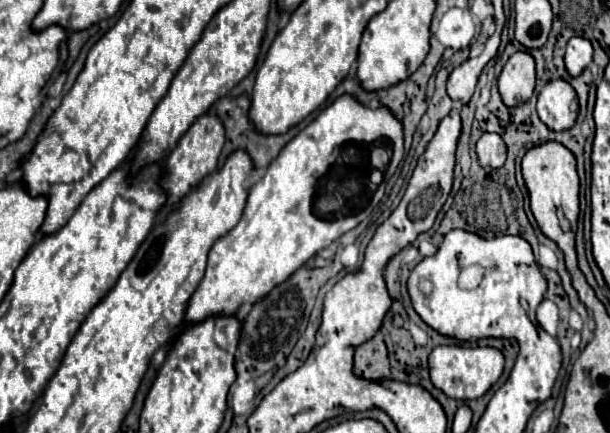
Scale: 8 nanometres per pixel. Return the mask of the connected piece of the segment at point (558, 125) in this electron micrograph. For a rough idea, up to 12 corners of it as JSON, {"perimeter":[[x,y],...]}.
{"perimeter":[[549,81],[537,113],[551,131],[571,129],[579,113],[573,87]]}

